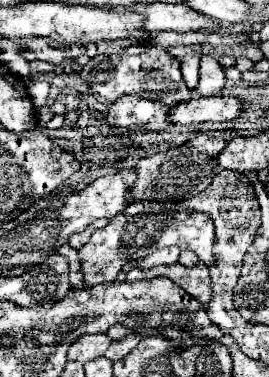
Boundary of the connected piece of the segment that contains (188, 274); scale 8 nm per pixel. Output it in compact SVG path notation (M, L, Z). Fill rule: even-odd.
M199 261L193 267L181 267L179 263L157 265L153 269L141 273L141 277L137 277L137 269L133 269L127 273L127 279L135 281L135 279L149 279L149 277L159 277L159 275L169 277L173 283L183 287L189 295L193 295L203 305L209 303L209 299L211 299L211 277L209 277L209 267L205 267L205 263Z

